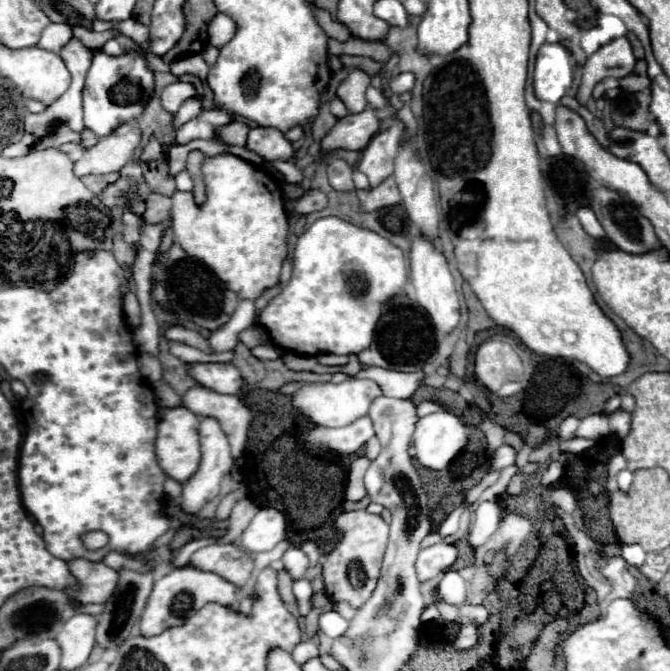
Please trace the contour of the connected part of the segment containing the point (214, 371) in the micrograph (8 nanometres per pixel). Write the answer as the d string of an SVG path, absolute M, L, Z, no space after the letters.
M188 363L188 375L198 381L198 385L228 395L236 395L242 385L240 371L232 363Z

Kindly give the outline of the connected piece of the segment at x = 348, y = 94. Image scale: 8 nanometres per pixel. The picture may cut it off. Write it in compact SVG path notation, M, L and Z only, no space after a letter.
M352 69L350 75L336 89L336 97L342 99L342 103L350 113L360 113L368 107L368 101L364 97L368 87L370 87L370 75L366 75L360 69Z

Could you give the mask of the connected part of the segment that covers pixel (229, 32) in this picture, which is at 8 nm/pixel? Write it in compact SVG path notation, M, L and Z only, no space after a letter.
M218 13L218 15L212 19L210 27L208 27L210 43L212 43L214 47L222 47L222 45L226 45L226 43L234 37L234 31L236 31L236 23L234 23L228 15Z

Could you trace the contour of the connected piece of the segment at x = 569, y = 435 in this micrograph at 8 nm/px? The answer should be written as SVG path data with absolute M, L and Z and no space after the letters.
M568 417L568 419L564 419L562 425L560 425L560 435L562 435L562 439L574 439L574 437L576 437L576 429L578 429L578 423L580 423L578 417Z

